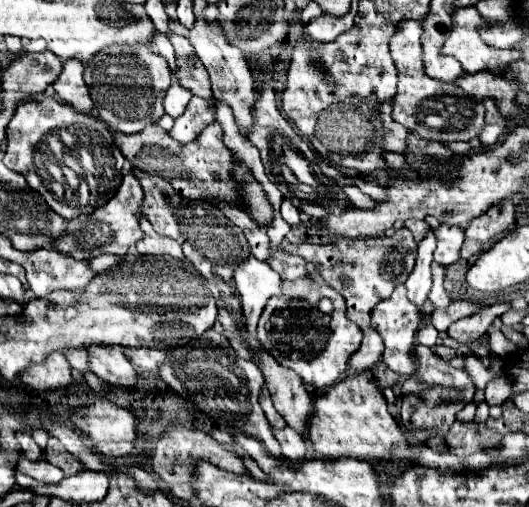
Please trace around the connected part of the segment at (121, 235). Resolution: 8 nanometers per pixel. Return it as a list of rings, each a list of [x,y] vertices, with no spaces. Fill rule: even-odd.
[[[130,172],[124,176],[122,186],[118,192],[108,200],[108,204],[96,208],[92,216],[78,216],[70,220],[68,232],[60,236],[56,250],[62,254],[70,254],[74,258],[96,258],[100,254],[118,254],[124,256],[130,250],[134,250],[136,242],[144,238],[144,230],[140,228],[140,218],[142,218],[142,198],[144,190],[140,186],[140,180]]]

